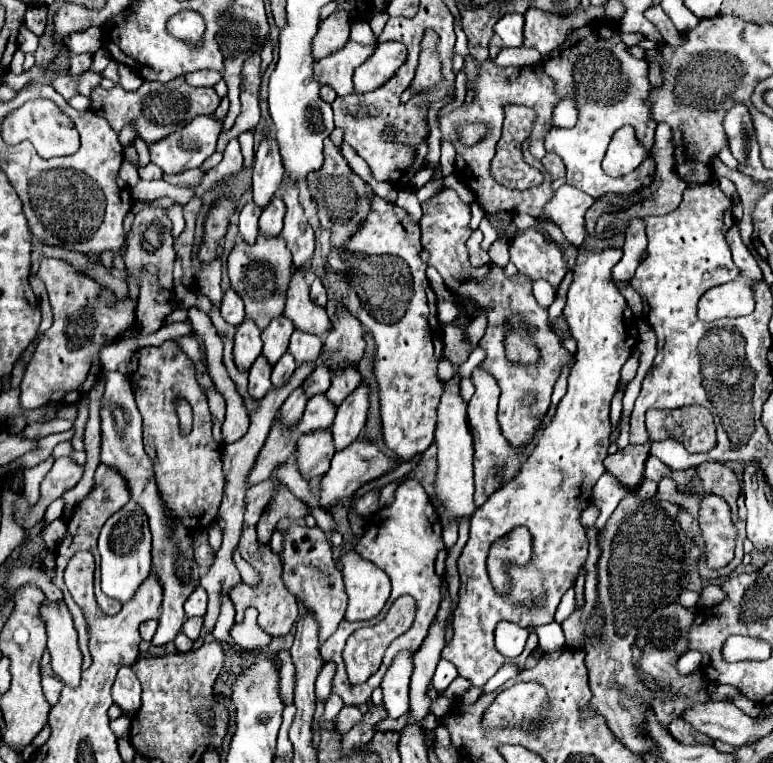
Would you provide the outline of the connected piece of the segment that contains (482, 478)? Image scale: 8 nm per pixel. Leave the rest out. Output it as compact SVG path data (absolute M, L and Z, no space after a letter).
M477 366L471 374L471 382L475 386L475 394L469 400L469 426L475 444L475 504L481 506L501 484L515 478L525 462L525 456L511 448L511 444L501 436L501 428L497 422L497 402L499 402L499 386L497 380Z

